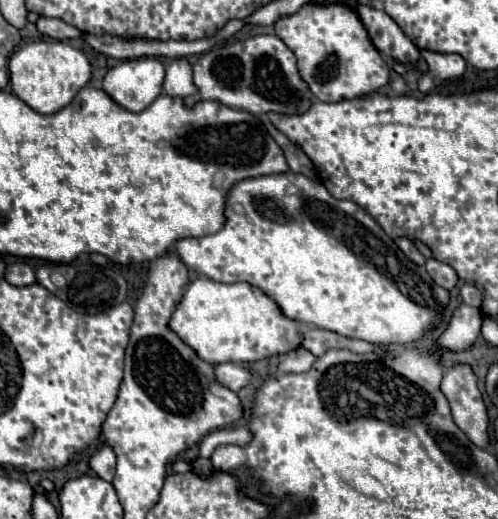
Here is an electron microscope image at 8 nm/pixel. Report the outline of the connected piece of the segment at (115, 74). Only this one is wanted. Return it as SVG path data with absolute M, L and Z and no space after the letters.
M142 57L112 67L102 81L102 89L120 107L128 111L144 111L144 107L162 93L162 81L162 63L154 57Z

